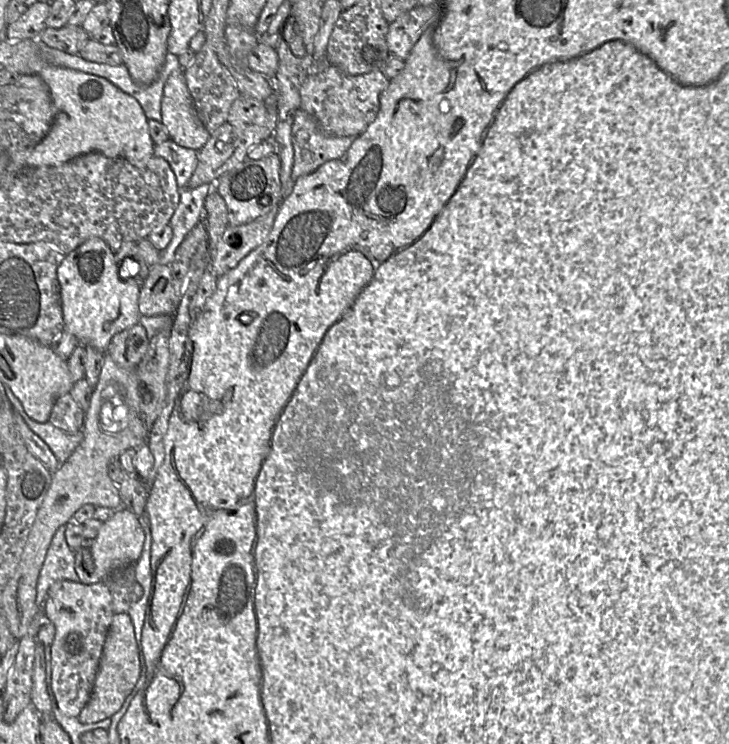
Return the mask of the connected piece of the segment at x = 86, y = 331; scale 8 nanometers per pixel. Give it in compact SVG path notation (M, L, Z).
M92 237L68 253L57 268L57 277L61 291L64 331L74 335L79 344L92 346L105 354L115 334L131 328L139 322L141 315L138 298L141 284L133 278L121 278L113 251L103 239Z

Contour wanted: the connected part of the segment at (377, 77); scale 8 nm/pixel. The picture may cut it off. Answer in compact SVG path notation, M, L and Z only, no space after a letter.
M327 67L309 75L301 86L300 109L312 115L326 134L357 137L375 120L380 107L380 95L389 82L390 79L378 70L349 75L335 67Z

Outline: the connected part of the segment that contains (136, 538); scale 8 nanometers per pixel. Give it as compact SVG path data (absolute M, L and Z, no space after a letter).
M123 508L115 510L89 547L98 579L105 582L115 571L134 565L142 553L144 539L138 517Z

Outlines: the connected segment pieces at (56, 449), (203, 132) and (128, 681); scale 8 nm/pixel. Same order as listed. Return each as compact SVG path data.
M4 386L4 388L14 411L21 415L29 428L49 446L60 465L64 463L82 441L82 431L75 434L65 433L49 422L38 423L34 421L25 413L21 402L11 390L7 386Z
M182 70L173 71L167 78L161 103L161 122L176 144L199 151L210 133L200 121Z
M115 614L103 647L91 697L78 716L83 724L94 724L111 718L131 693L145 685L146 666L128 614Z

